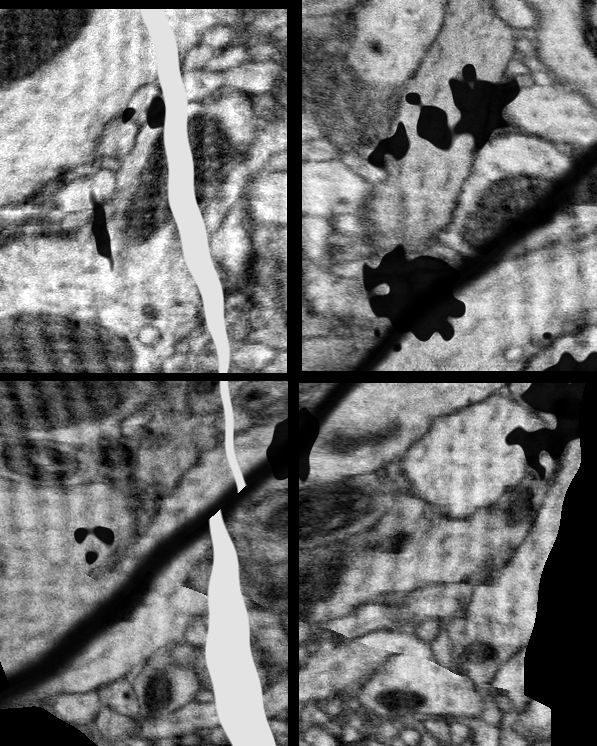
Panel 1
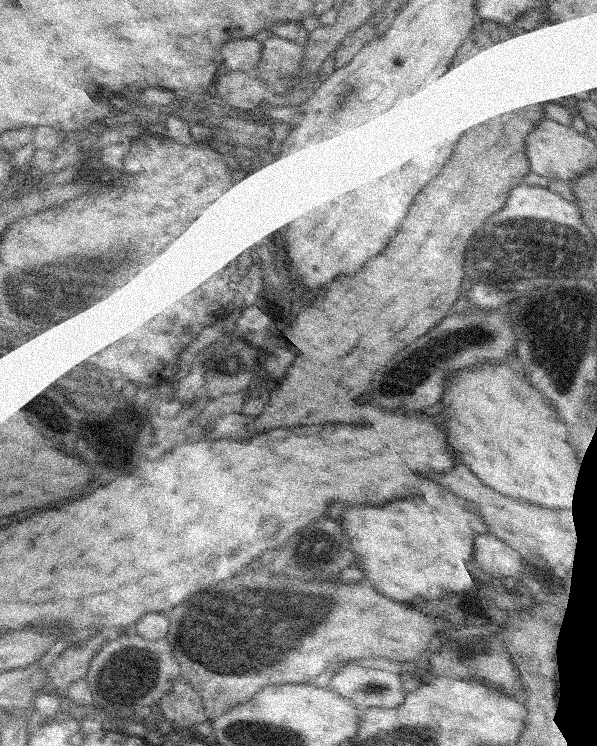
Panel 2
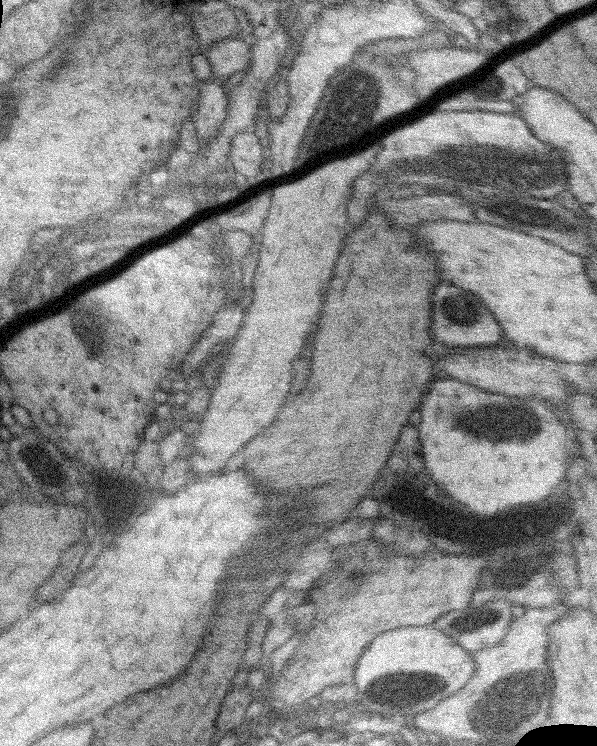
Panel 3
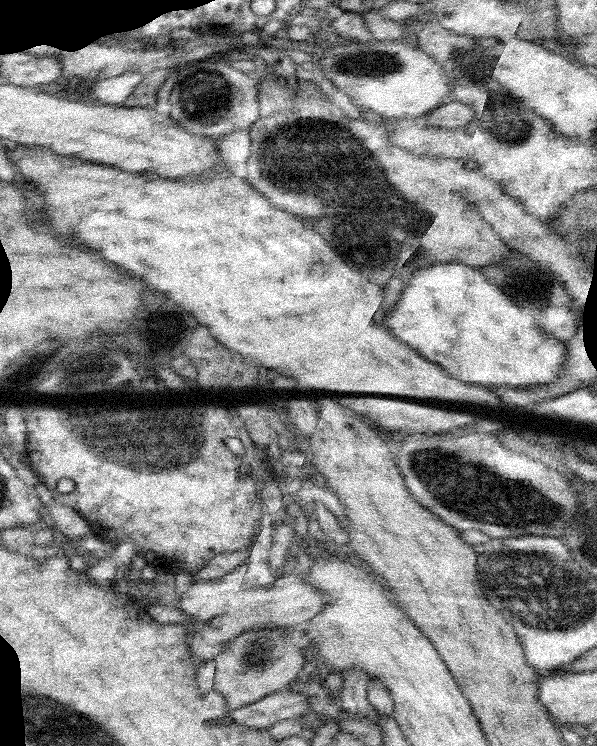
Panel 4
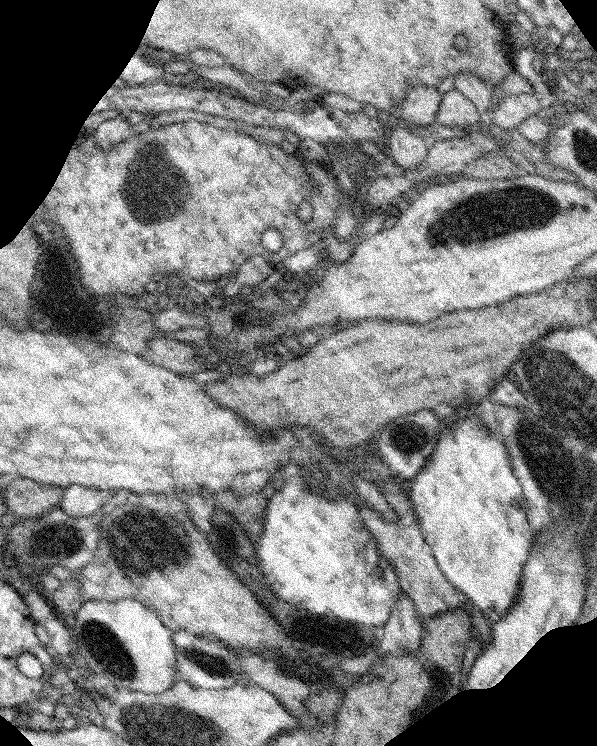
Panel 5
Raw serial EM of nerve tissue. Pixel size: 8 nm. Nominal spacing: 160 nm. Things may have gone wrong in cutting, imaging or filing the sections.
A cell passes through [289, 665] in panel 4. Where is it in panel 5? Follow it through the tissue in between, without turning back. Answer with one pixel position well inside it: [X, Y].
[456, 109]

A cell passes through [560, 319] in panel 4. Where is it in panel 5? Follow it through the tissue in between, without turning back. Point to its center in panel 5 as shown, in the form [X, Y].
[403, 631]

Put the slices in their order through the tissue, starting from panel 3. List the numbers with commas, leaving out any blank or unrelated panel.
3, 5, 2, 4, 1

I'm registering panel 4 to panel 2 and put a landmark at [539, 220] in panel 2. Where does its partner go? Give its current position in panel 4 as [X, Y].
[540, 628]

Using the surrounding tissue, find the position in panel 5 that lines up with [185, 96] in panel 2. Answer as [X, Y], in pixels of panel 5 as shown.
[362, 119]

